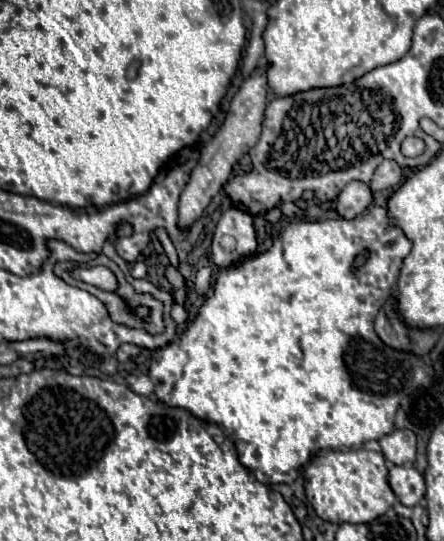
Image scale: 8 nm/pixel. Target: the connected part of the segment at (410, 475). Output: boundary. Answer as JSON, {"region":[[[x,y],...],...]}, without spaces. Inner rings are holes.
{"region":[[[388,464],[388,470],[390,470],[388,474],[390,488],[398,496],[398,500],[404,506],[416,506],[424,498],[424,492],[426,492],[424,476],[414,466]]]}

